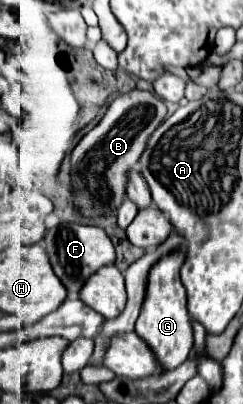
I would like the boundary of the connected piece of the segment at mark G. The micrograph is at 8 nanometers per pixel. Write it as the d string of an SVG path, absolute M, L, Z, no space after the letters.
M186 247L174 249L158 259L148 273L146 299L136 321L136 333L154 349L164 371L176 369L192 351L192 321L186 311L186 289L180 281L180 267L186 261Z

